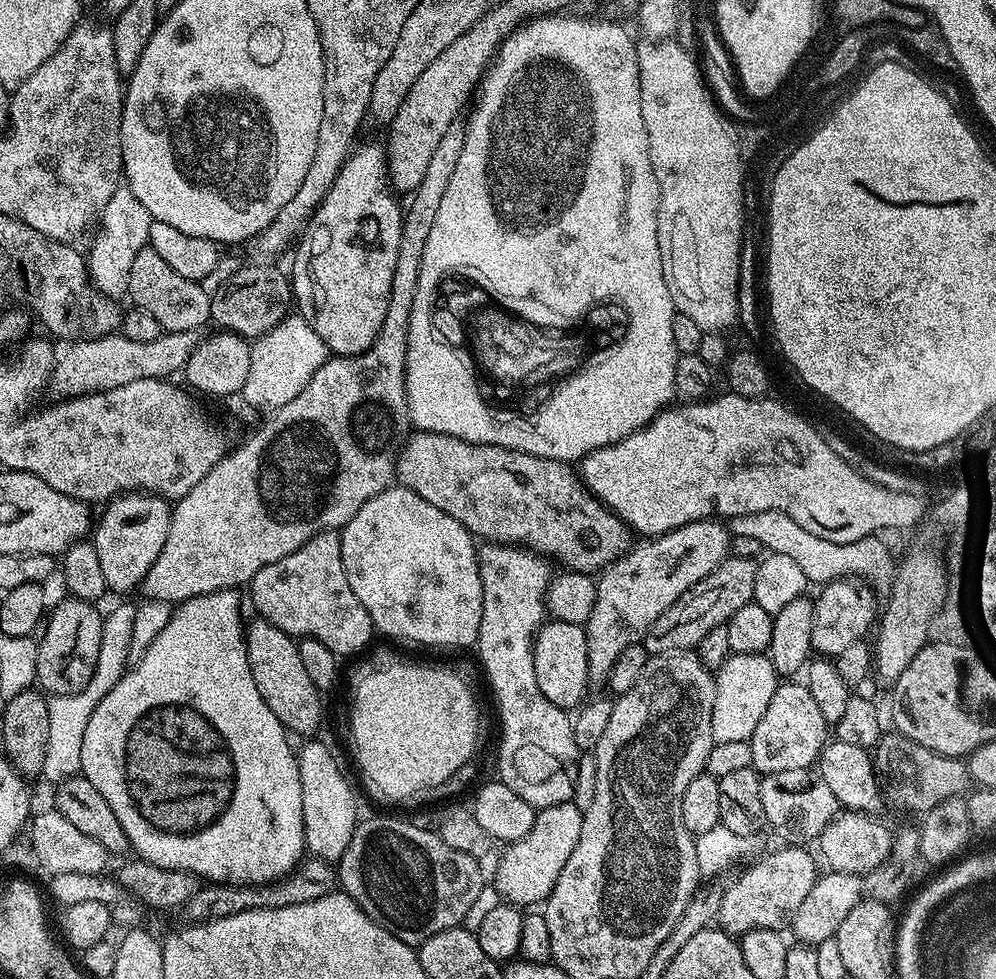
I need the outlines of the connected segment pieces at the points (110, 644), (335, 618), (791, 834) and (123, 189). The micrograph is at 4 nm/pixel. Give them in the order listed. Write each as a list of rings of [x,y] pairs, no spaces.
[[[120,604],[109,612],[103,613],[102,646],[98,646],[98,662],[94,666],[94,674],[78,694],[49,695],[47,697],[50,732],[46,743],[43,779],[48,779],[52,786],[60,784],[66,778],[81,775],[82,766],[82,734],[86,734],[86,722],[90,722],[90,714],[98,710],[98,702],[118,686],[118,682],[128,671],[130,661],[130,634],[134,631],[136,604]]]
[[[329,530],[311,536],[294,554],[286,554],[286,558],[278,558],[278,562],[270,562],[270,566],[262,566],[258,574],[254,574],[250,585],[252,604],[257,608],[259,619],[268,620],[278,630],[282,630],[293,638],[307,638],[322,642],[337,658],[356,656],[374,637],[374,629],[370,614],[366,614],[366,606],[354,598],[354,590],[350,590],[350,582],[346,578],[346,570],[342,566],[342,550],[340,549],[339,531]]]
[[[812,768],[802,770],[778,770],[765,772],[759,777],[764,811],[764,824],[772,827],[774,835],[788,846],[808,846],[819,841],[822,830],[828,821],[836,815],[838,805],[830,786]]]
[[[121,184],[114,190],[114,195],[101,212],[100,229],[86,259],[88,262],[89,280],[97,291],[109,299],[123,299],[128,292],[131,263],[140,250],[147,247],[152,215],[143,206],[134,192],[126,184]]]

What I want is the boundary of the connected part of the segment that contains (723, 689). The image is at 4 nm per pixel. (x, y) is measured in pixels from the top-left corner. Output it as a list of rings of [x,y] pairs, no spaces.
[[[730,654],[724,660],[724,665],[715,669],[714,679],[716,689],[710,714],[713,741],[721,744],[751,740],[754,726],[762,722],[762,714],[766,714],[766,706],[770,706],[770,698],[774,698],[774,690],[778,683],[772,661],[764,654]]]

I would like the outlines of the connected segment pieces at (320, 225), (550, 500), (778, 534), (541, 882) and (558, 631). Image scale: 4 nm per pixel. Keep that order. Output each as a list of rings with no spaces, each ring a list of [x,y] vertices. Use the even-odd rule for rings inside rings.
[[[383,143],[364,144],[353,147],[348,153],[348,160],[342,166],[338,178],[334,178],[334,186],[322,198],[316,211],[309,217],[307,223],[295,241],[296,253],[292,256],[292,272],[290,268],[290,283],[292,285],[292,298],[299,315],[304,317],[306,323],[314,328],[314,333],[322,338],[322,342],[328,347],[329,353],[338,356],[357,356],[369,348],[378,338],[382,330],[382,322],[386,318],[386,310],[390,302],[390,282],[394,282],[394,262],[398,262],[398,242],[400,241],[400,221],[402,219],[402,204],[399,204],[397,193],[390,187],[388,179],[386,148]]]
[[[416,430],[405,439],[396,457],[395,479],[403,487],[414,490],[418,498],[426,498],[430,506],[438,506],[438,510],[462,522],[462,526],[481,541],[523,546],[551,558],[557,565],[564,564],[560,566],[565,569],[596,574],[620,559],[629,547],[630,529],[585,488],[584,481],[573,469],[571,472],[568,468],[571,467],[562,460],[538,458],[493,444],[468,444],[450,434]]]
[[[778,510],[731,517],[730,532],[733,537],[738,535],[753,537],[768,552],[786,554],[786,558],[791,558],[813,585],[823,586],[829,580],[841,578],[859,578],[861,581],[870,582],[871,587],[876,590],[889,587],[894,560],[888,557],[888,548],[880,541],[879,535],[873,534],[858,542],[846,542],[845,544],[826,542],[826,538],[818,538],[818,534],[810,534],[810,530],[802,530],[802,526],[794,522],[794,518]]]
[[[572,801],[559,803],[558,806],[539,809],[531,833],[525,838],[505,847],[507,849],[498,864],[496,876],[492,879],[493,885],[497,889],[501,899],[520,908],[530,908],[547,900],[553,890],[554,882],[557,881],[558,874],[561,873],[567,859],[570,858],[571,851],[578,844],[578,838],[581,837],[583,821],[583,811],[576,804],[573,804]]]
[[[549,619],[536,632],[536,639],[532,641],[532,654],[538,690],[542,690],[542,694],[554,702],[554,706],[565,710],[575,709],[585,699],[584,691],[590,687],[584,625]]]

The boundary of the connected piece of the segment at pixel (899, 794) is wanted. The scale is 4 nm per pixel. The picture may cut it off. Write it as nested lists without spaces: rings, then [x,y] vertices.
[[[895,730],[885,731],[881,735],[871,758],[883,795],[887,799],[889,796],[898,807],[908,812],[923,814],[943,800],[963,797],[970,788],[968,771],[959,759],[926,750],[926,746],[918,746],[918,742]]]

